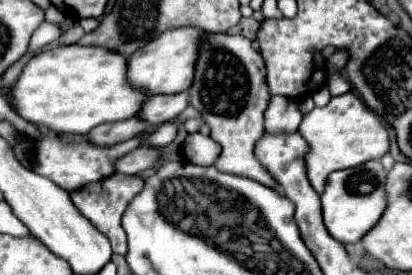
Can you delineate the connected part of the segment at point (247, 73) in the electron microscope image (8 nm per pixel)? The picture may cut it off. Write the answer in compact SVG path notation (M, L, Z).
M206 32L200 42L194 82L188 94L190 104L210 126L210 136L222 146L216 168L236 176L250 176L252 180L276 190L278 182L254 156L254 146L264 136L264 110L268 106L270 92L266 86L264 58L256 48L252 48L252 42L242 34L232 36Z

